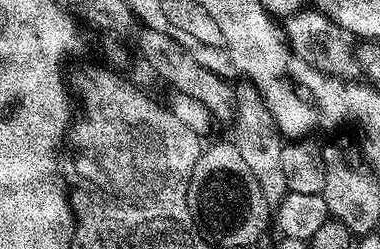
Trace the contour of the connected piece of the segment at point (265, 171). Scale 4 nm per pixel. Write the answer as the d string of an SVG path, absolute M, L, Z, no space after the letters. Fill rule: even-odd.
M256 86L239 89L236 92L236 107L234 109L234 125L236 124L236 137L234 143L238 154L246 162L250 174L258 178L258 186L262 186L262 194L270 206L278 205L288 193L286 174L282 170L282 150L285 141L282 139L280 128L276 124L276 117L265 103L264 96Z

